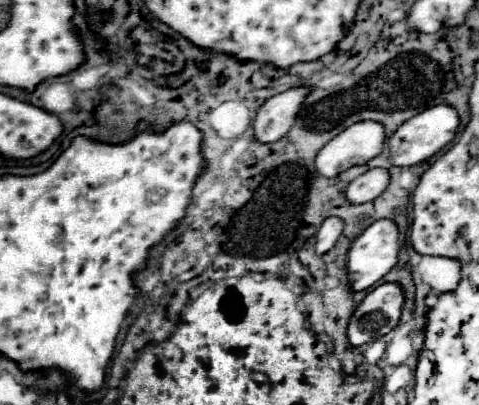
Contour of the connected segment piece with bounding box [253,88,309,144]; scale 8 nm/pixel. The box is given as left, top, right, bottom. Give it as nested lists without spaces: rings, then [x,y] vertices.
[[[295,88],[269,98],[257,110],[257,116],[253,120],[255,140],[261,144],[271,144],[285,136],[285,132],[289,132],[289,128],[293,126],[293,120],[307,94],[309,88]]]

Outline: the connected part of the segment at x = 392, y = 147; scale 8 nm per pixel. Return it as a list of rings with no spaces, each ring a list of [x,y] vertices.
[[[433,106],[433,108],[427,108],[427,110],[419,112],[417,116],[409,118],[407,122],[403,122],[389,136],[387,144],[389,144],[389,152],[391,152],[391,164],[393,166],[413,166],[413,164],[419,164],[419,162],[431,158],[445,144],[449,144],[453,140],[457,128],[459,128],[459,116],[457,116],[455,108]]]

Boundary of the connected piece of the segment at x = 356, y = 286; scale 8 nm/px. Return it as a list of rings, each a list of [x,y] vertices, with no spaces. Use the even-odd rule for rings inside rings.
[[[377,220],[369,228],[365,228],[351,244],[347,252],[347,280],[353,292],[371,288],[377,280],[381,280],[395,264],[397,264],[397,226],[391,220]]]

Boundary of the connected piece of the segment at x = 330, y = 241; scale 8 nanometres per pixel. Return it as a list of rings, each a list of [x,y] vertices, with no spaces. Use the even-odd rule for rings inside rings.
[[[335,216],[333,218],[327,218],[321,224],[319,232],[317,232],[317,238],[315,238],[315,254],[323,256],[325,252],[329,252],[335,246],[337,238],[341,236],[341,232],[343,232],[341,218],[335,218]]]

